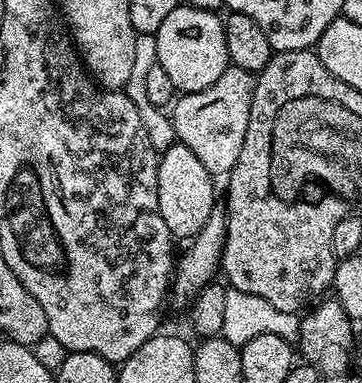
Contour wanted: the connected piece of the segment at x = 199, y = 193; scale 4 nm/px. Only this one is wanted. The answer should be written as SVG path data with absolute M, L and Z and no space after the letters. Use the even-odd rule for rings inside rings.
M175 142L159 156L157 174L157 202L165 226L169 226L172 237L187 236L193 238L209 222L211 211L217 206L215 184L211 172L201 166L201 162L189 150L189 146Z

